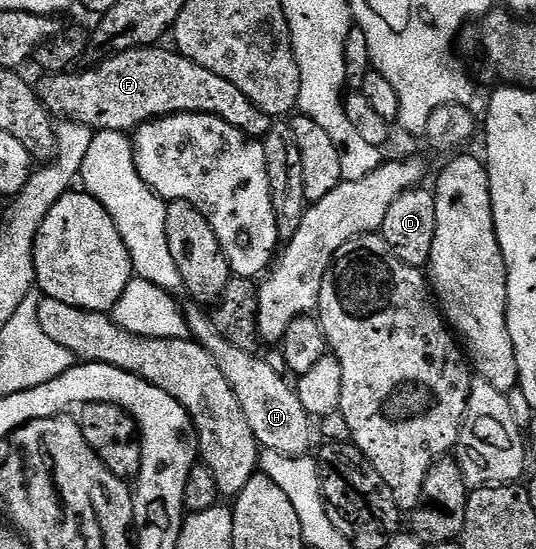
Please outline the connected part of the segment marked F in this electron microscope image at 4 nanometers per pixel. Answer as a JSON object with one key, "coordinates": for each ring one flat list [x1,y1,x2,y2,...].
{"coordinates":[[164,47,126,50,122,54,99,61,95,65,97,68,88,68,84,73,80,73,80,70,69,70,63,74,49,75,38,84,38,95,49,112,64,120,73,120,75,124,84,124,96,132,128,134,141,128,147,120,160,120,164,116,177,116,183,112,217,116,222,118,222,122,230,122,230,126,253,138,262,138,272,129,274,118,258,110,258,106,254,106,254,102,250,102,250,98,246,98,246,94,242,94,242,90,238,90,234,82,226,82,226,78,210,74,206,66,198,66,171,47]]}

